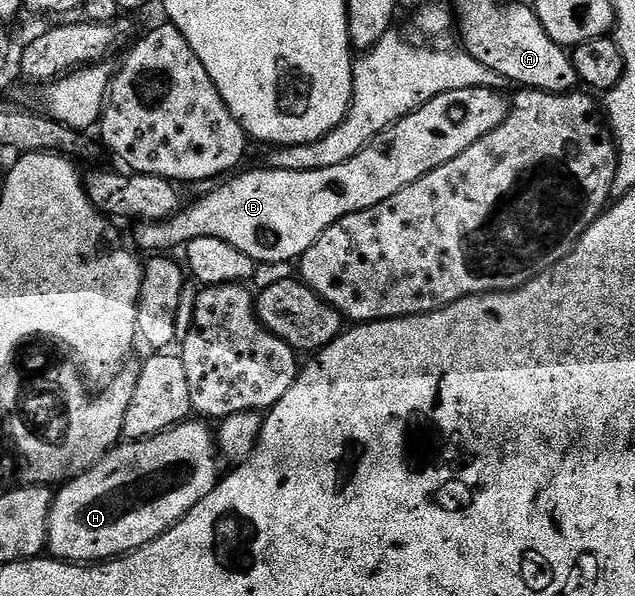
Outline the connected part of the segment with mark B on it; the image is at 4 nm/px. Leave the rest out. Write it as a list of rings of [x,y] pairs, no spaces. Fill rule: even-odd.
[[[482,87],[446,91],[446,95],[438,95],[434,99],[430,99],[430,103],[418,107],[410,115],[406,115],[398,123],[394,123],[389,129],[379,133],[366,147],[362,147],[362,151],[358,151],[358,155],[354,155],[354,159],[350,159],[346,163],[338,163],[338,167],[322,167],[318,171],[290,171],[289,169],[261,167],[261,169],[252,169],[249,173],[244,173],[245,171],[239,172],[229,179],[221,180],[219,184],[212,187],[217,187],[217,189],[212,189],[205,197],[198,198],[189,209],[188,206],[181,208],[180,212],[175,213],[173,217],[167,217],[164,221],[150,221],[137,224],[135,226],[136,241],[144,249],[156,249],[152,251],[172,251],[168,249],[176,249],[179,245],[180,248],[187,247],[194,239],[209,237],[210,239],[222,239],[222,243],[230,243],[230,247],[238,247],[238,251],[242,251],[242,255],[246,255],[251,261],[257,262],[261,266],[284,265],[287,261],[292,261],[292,263],[299,262],[300,256],[306,251],[310,251],[310,247],[314,247],[314,243],[317,239],[322,236],[327,229],[334,227],[334,223],[338,223],[338,219],[342,219],[354,211],[366,211],[370,207],[378,207],[378,203],[386,203],[386,199],[390,199],[390,195],[398,195],[398,191],[402,191],[402,187],[410,187],[410,183],[422,179],[422,175],[430,175],[430,171],[442,167],[442,163],[450,163],[450,159],[462,155],[462,151],[466,151],[466,147],[474,147],[474,143],[478,143],[478,139],[482,139],[482,135],[490,135],[490,131],[497,129],[508,117],[510,101],[507,96],[504,98],[502,94],[503,92],[495,89],[483,89]]]

